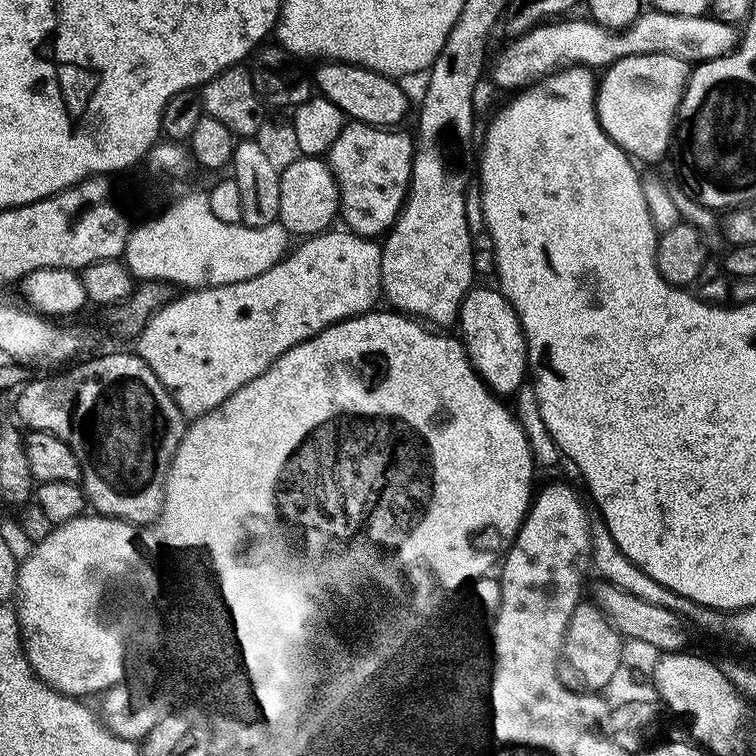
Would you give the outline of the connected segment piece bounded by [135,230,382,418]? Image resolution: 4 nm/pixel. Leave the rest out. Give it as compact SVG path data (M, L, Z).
M329 230L320 233L319 236L307 237L303 242L297 243L300 245L296 249L293 247L273 268L266 270L265 273L258 274L257 277L250 278L249 281L185 291L183 294L177 295L176 299L171 300L165 308L158 310L158 314L154 314L150 318L150 322L143 328L135 341L135 344L137 343L135 351L144 359L146 366L150 366L150 370L154 370L158 382L162 382L162 386L172 396L172 401L178 406L181 414L186 418L205 416L210 410L214 410L219 404L226 402L226 398L230 398L230 394L234 394L242 386L246 386L246 382L258 378L258 374L262 374L267 370L278 357L289 352L294 346L298 346L303 340L309 340L311 336L317 336L324 328L328 328L340 320L349 320L352 316L362 316L365 312L377 307L376 299L379 301L382 296L380 290L381 245L375 239L360 236L357 232L336 231Z

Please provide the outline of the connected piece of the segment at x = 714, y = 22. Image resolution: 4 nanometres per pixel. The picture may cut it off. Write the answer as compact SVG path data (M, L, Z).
M644 10L641 11L637 19L628 28L622 28L619 31L612 31L601 24L597 24L591 18L584 18L584 20L568 19L572 18L560 18L555 22L541 22L535 28L531 28L530 31L524 33L524 35L515 37L511 42L508 42L512 44L506 45L493 60L491 57L490 68L492 64L493 82L500 88L518 90L571 64L589 66L594 70L604 70L607 69L608 65L618 62L627 56L654 54L655 52L677 56L686 62L713 60L719 56L725 56L738 43L737 25L727 24L723 20L716 19L711 14L696 17L680 17L678 14Z

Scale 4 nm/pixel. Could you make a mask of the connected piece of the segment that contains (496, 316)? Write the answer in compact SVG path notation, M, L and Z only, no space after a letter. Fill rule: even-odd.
M493 288L469 289L460 307L458 327L464 349L472 360L480 379L491 392L500 398L512 398L526 380L528 366L528 342L520 325L518 314L503 292Z

